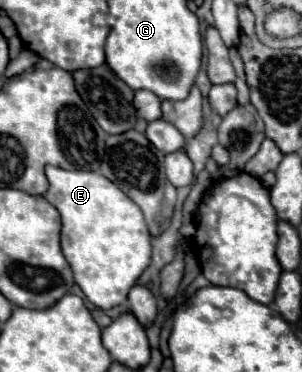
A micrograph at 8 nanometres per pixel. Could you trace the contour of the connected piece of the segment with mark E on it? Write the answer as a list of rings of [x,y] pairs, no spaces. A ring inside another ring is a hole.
[[[48,165],[46,177],[50,187],[44,197],[62,217],[62,253],[72,267],[74,281],[100,309],[124,305],[130,287],[150,263],[150,231],[142,211],[122,189],[96,171],[66,171]]]

